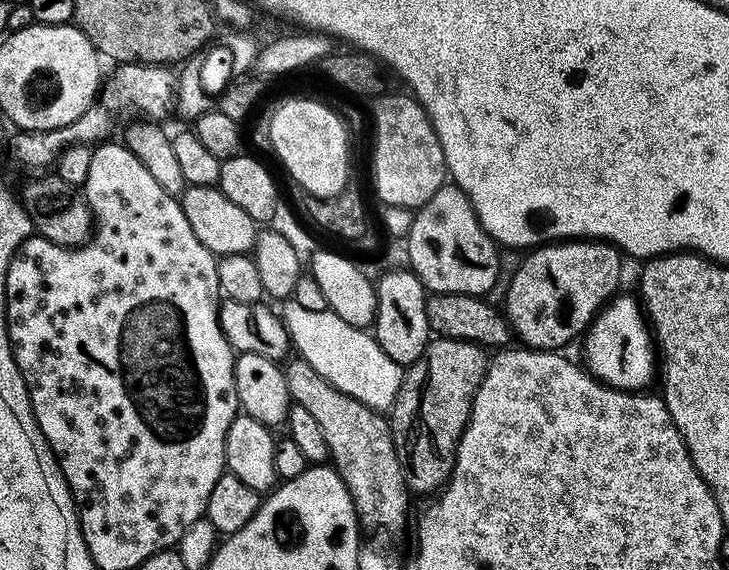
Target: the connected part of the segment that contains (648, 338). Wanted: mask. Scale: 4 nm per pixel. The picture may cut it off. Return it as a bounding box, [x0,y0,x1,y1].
[582,294,658,392]

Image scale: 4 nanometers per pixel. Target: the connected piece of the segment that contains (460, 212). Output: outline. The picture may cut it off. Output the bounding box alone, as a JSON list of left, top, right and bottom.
[407,182,498,297]

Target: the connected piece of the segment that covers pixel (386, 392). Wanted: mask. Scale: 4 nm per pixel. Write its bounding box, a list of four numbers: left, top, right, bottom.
[288,306,403,411]

